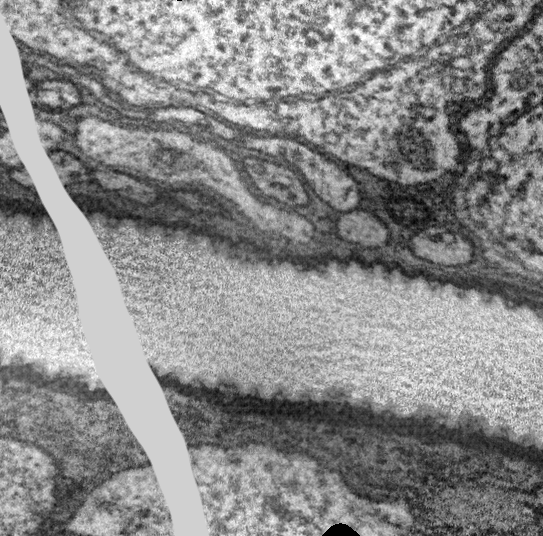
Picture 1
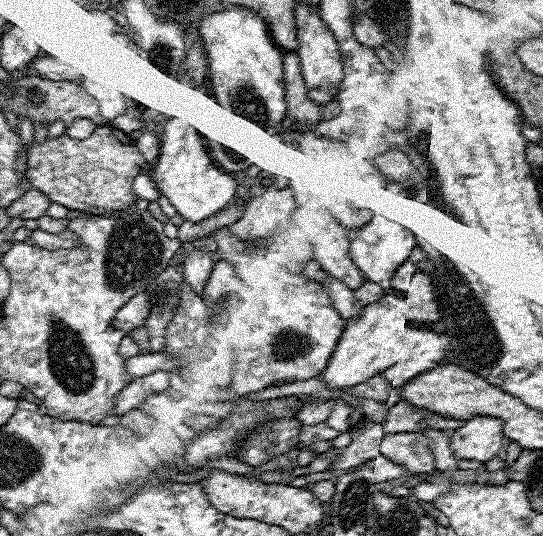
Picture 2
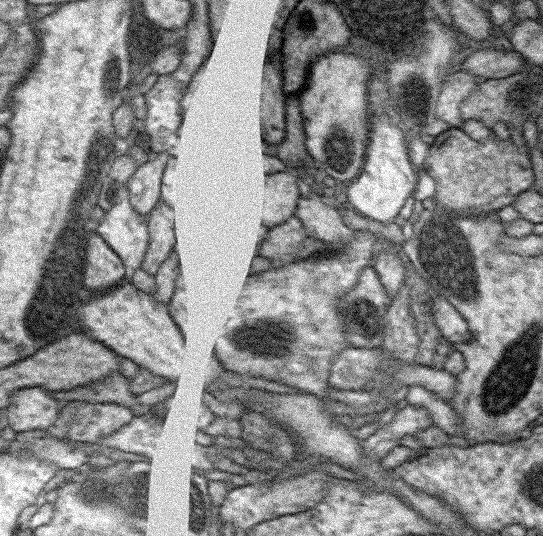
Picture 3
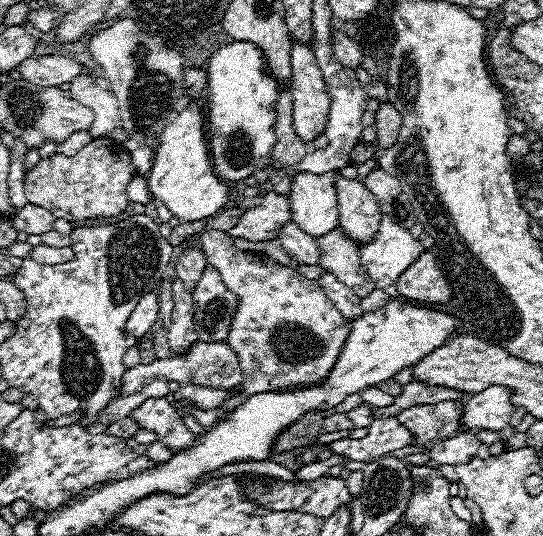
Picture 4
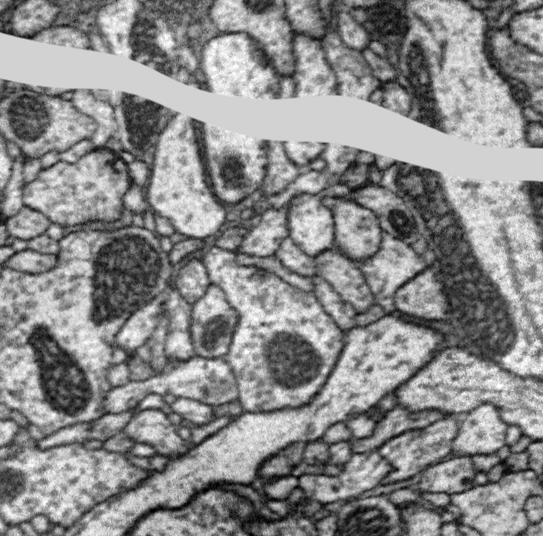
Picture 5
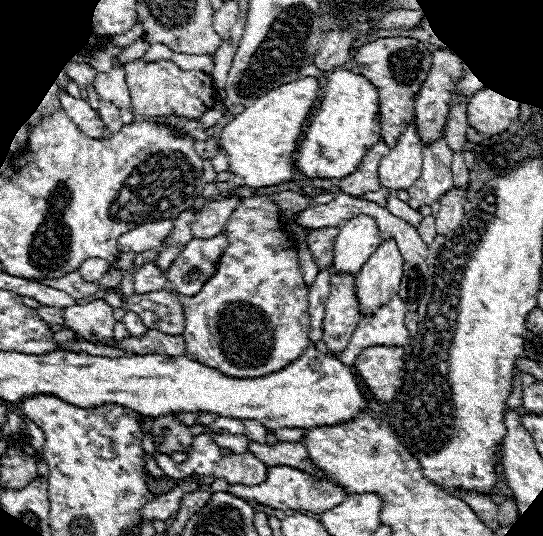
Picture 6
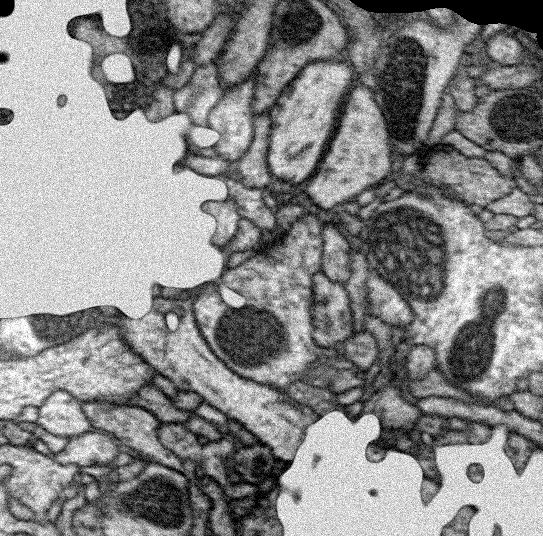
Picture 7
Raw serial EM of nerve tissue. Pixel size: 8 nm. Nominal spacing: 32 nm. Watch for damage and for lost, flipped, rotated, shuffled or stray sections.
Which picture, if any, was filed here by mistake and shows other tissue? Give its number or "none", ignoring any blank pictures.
1

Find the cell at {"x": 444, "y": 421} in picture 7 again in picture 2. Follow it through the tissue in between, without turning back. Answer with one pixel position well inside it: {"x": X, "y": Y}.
{"x": 136, "y": 420}

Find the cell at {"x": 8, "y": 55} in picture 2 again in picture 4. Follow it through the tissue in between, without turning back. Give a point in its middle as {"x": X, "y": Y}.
{"x": 14, "y": 43}

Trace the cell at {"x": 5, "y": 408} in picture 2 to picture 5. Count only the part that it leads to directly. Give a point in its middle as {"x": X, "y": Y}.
{"x": 1, "y": 433}

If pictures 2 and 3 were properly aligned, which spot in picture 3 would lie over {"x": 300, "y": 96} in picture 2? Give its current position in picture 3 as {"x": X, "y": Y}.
{"x": 291, "y": 134}

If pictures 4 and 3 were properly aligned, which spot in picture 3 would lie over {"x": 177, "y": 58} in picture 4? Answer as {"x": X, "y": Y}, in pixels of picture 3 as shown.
{"x": 390, "y": 63}

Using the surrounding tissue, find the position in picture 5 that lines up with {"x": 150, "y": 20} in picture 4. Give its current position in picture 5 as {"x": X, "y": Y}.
{"x": 147, "y": 1}

